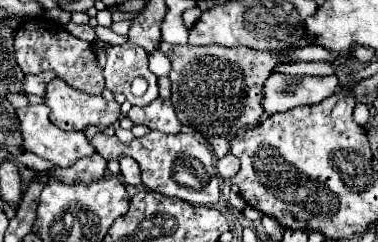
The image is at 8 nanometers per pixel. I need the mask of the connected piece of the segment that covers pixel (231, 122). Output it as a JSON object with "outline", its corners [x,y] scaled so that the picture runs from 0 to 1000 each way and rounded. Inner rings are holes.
{"outline":[[[426,169],[421,202],[452,244],[458,269],[447,326],[458,384],[452,417],[468,459],[468,492],[532,550],[558,591],[574,649],[595,649],[595,632],[611,624],[611,566],[632,533],[675,517],[696,475],[696,343],[738,260],[728,219],[653,194],[595,202],[579,186],[474,194],[437,169]]]}

